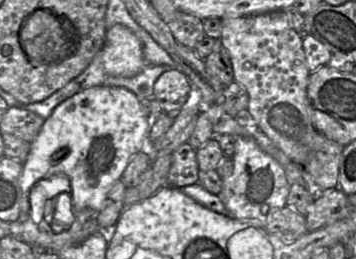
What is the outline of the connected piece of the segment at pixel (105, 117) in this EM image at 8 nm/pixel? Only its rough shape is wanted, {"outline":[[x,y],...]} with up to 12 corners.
{"outline":[[94,86],[44,120],[19,185],[20,216],[53,176],[75,218],[99,212],[148,122],[123,87]]}

